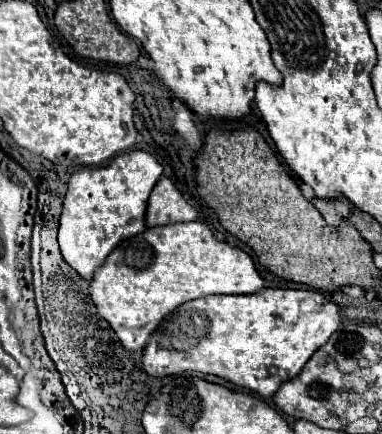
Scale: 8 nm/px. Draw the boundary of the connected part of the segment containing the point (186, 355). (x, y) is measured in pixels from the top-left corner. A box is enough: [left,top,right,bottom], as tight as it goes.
[144,289,340,397]

